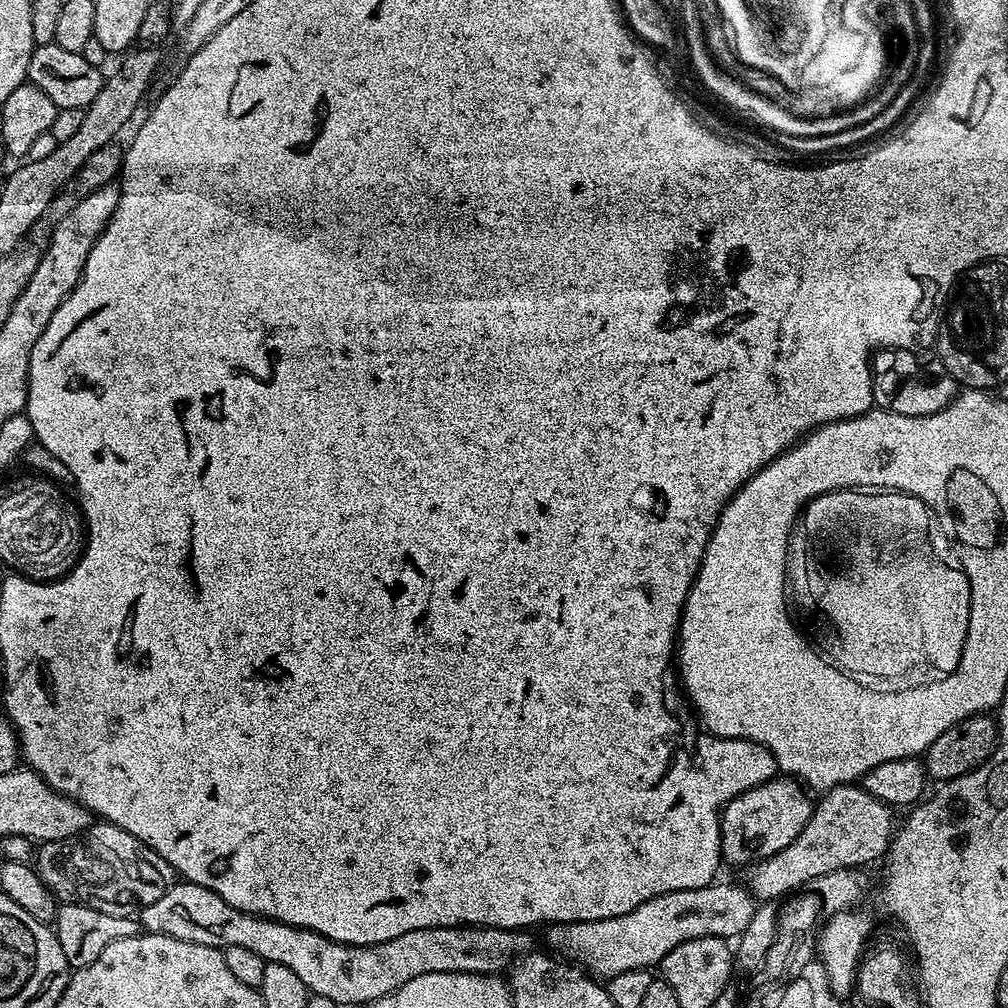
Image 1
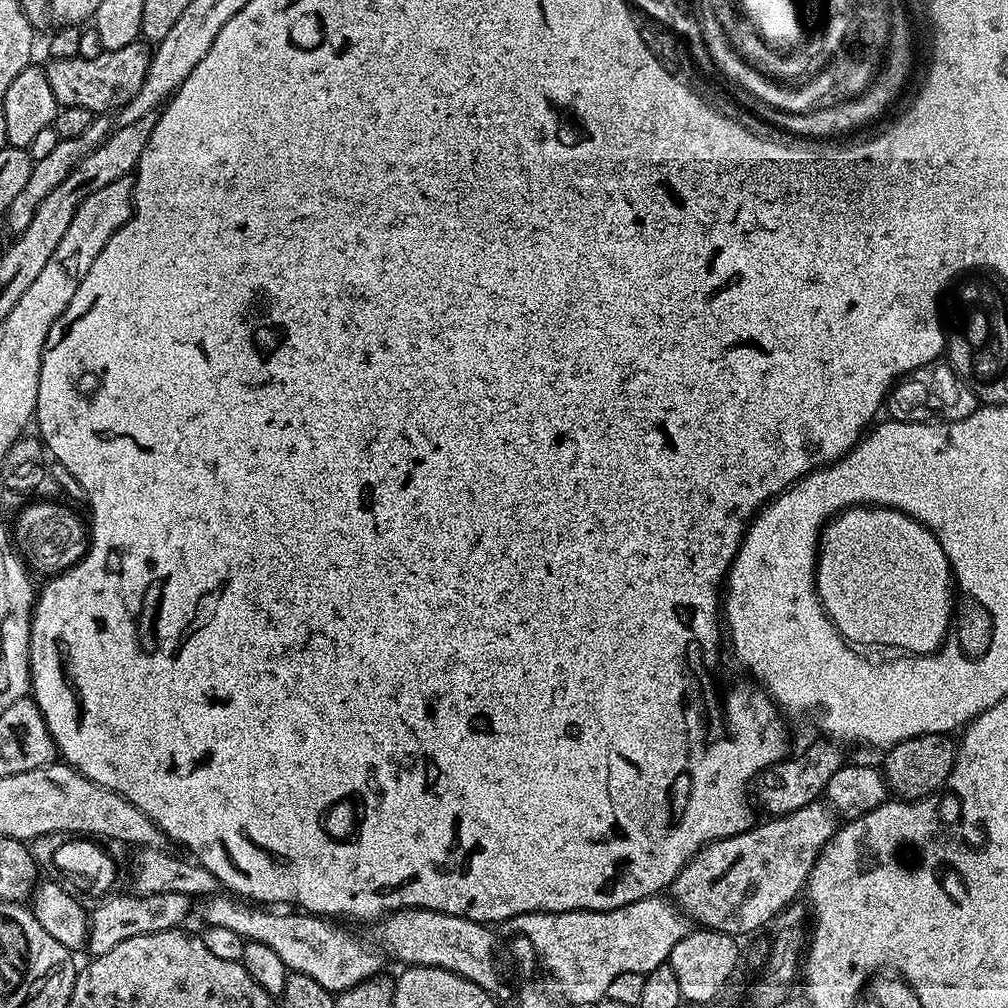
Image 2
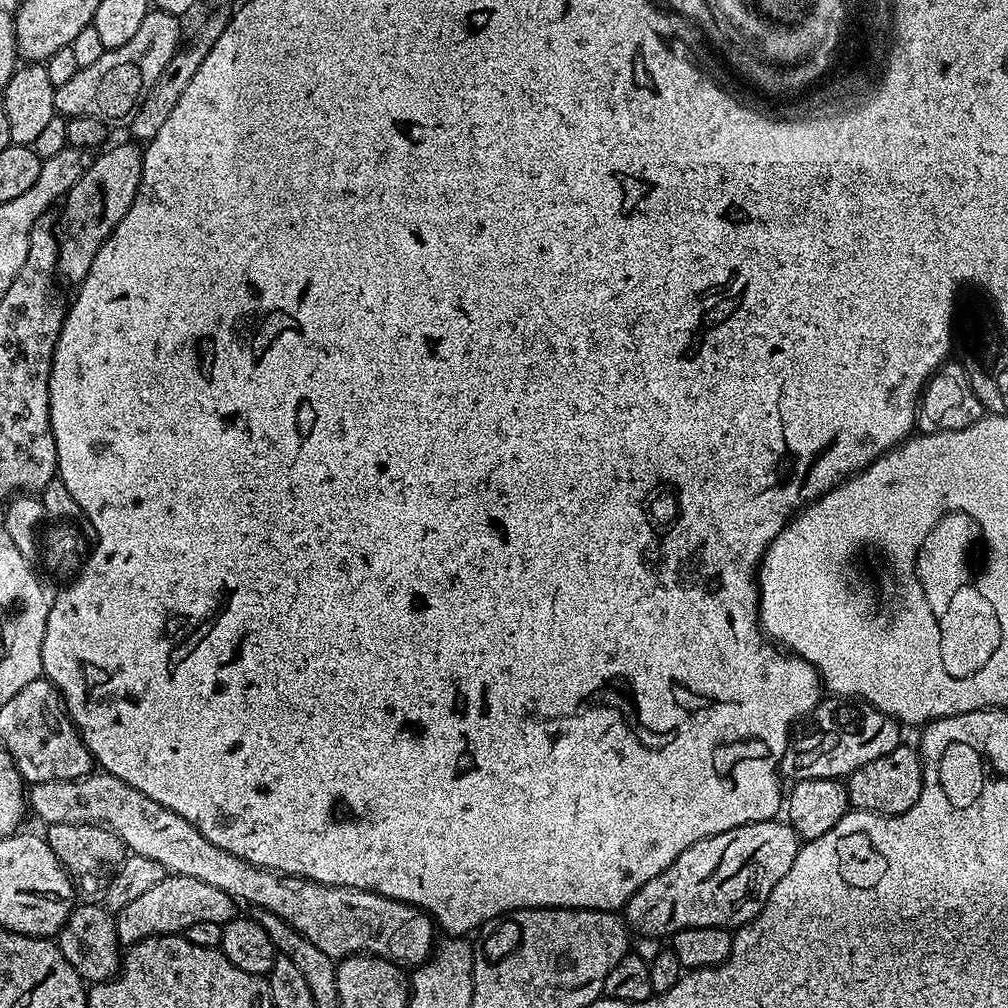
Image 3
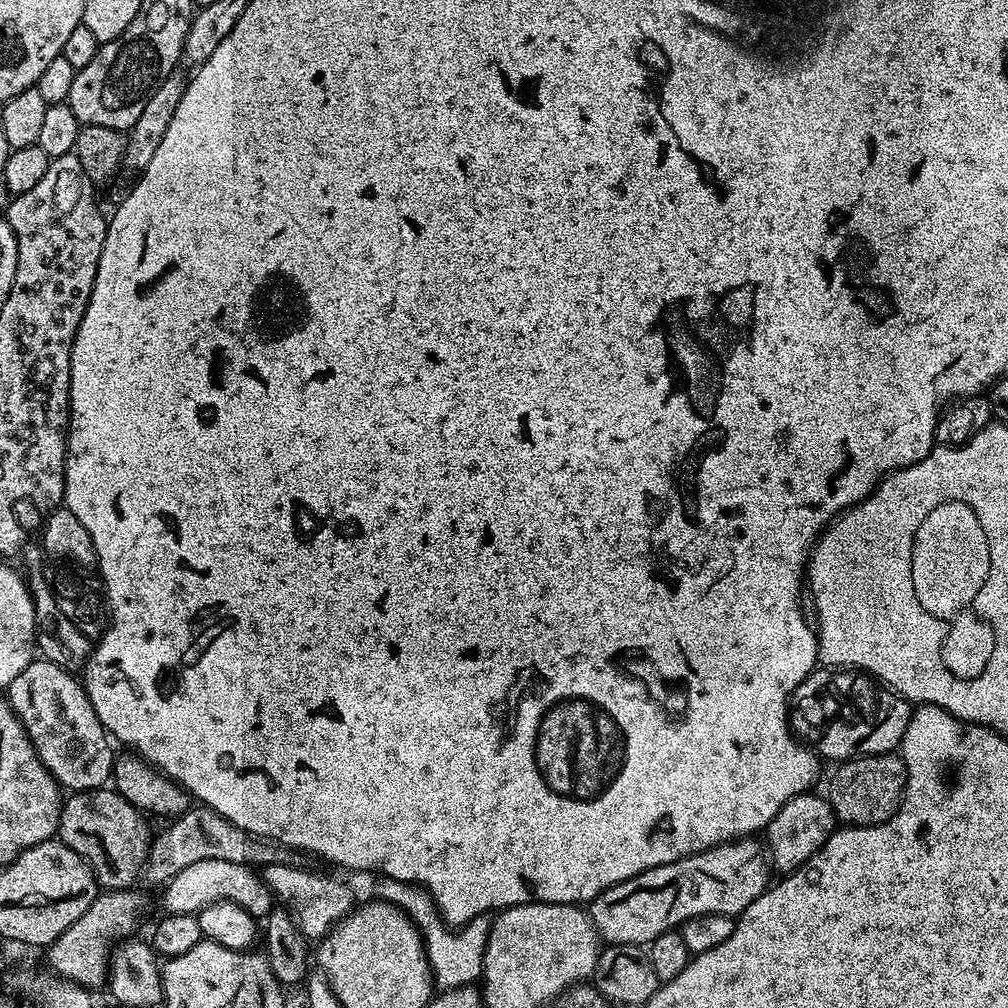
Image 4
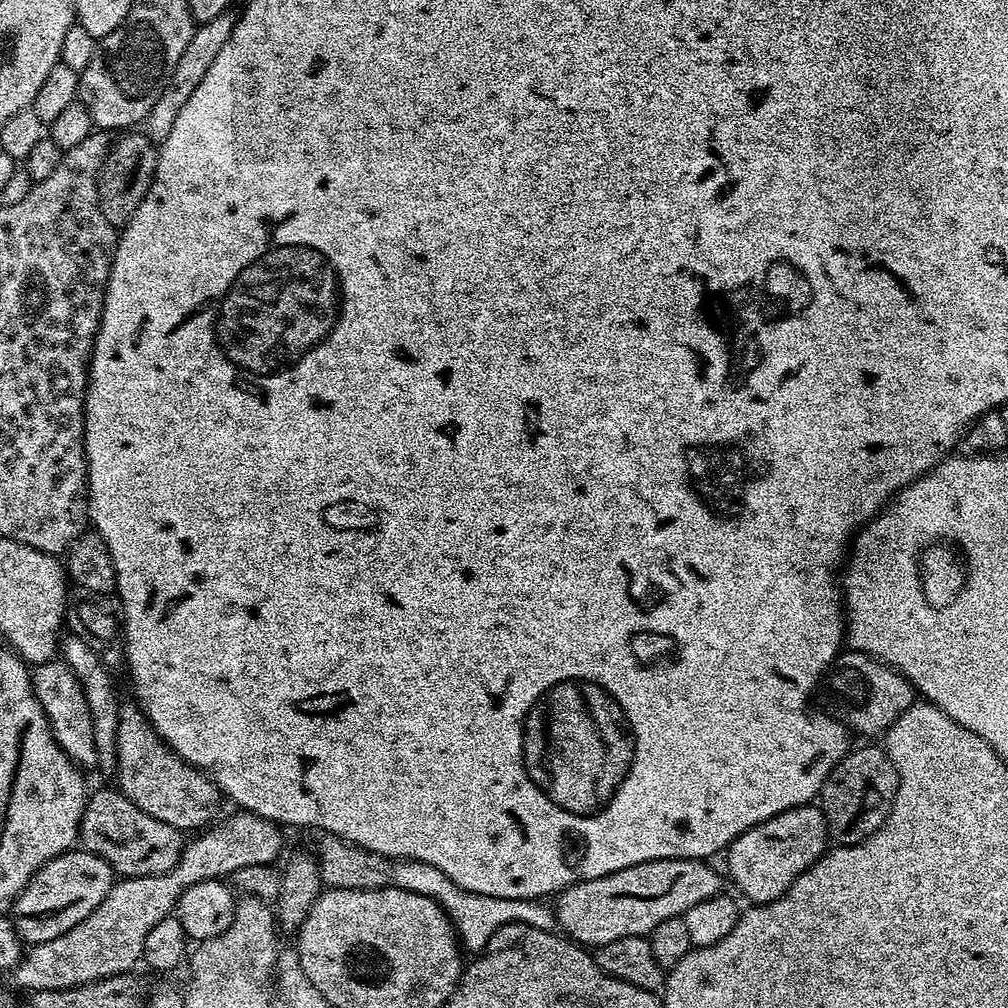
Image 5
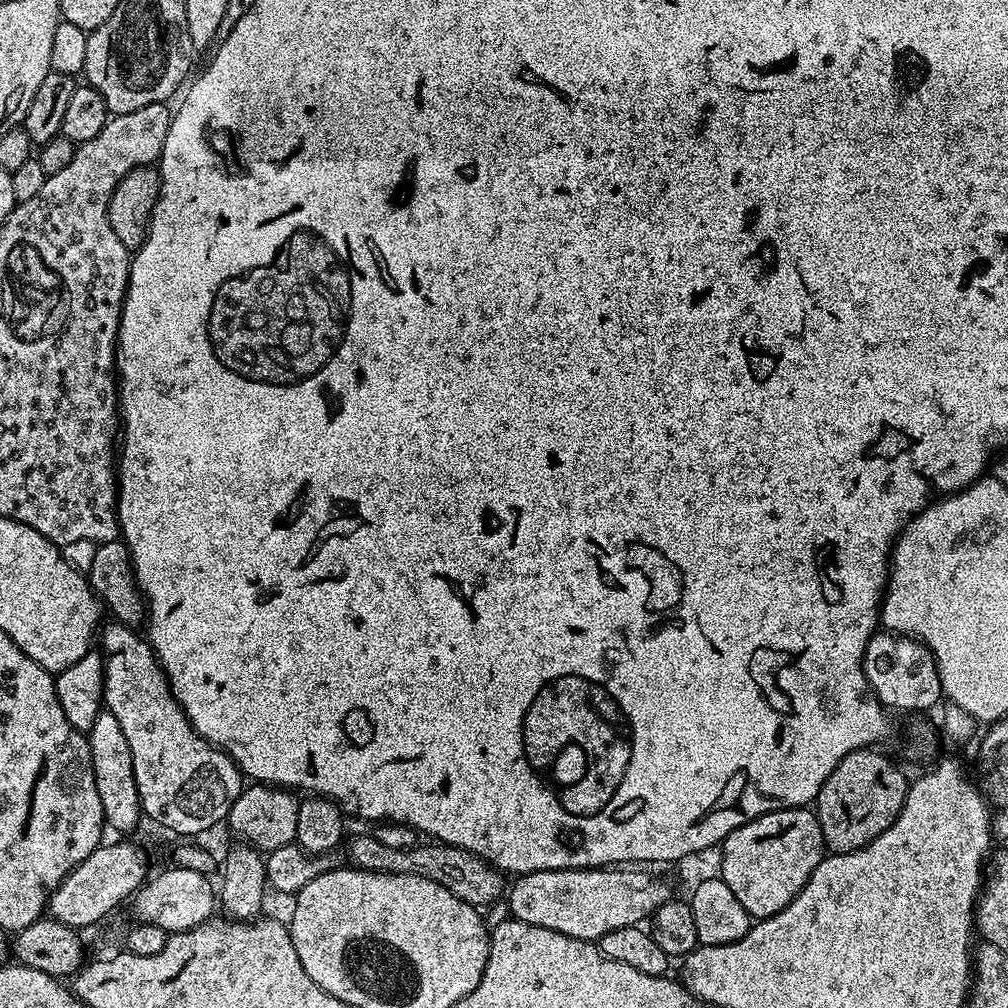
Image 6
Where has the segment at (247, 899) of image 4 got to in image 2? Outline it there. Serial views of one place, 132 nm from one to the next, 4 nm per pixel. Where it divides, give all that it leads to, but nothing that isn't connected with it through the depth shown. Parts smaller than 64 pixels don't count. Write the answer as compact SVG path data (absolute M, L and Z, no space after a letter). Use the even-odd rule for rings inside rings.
M186 894L114 895L101 899L96 908L90 912L86 945L86 952L88 952L89 957L107 954L109 950L114 950L114 946L118 946L118 942L126 942L126 938L180 928L183 925L183 920L187 918L192 904L194 908L193 897Z

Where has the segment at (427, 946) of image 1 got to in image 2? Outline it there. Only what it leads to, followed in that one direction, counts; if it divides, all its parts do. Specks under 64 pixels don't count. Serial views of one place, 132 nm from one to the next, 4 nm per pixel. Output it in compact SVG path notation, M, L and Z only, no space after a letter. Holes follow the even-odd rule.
M228 894L209 896L201 904L204 905L200 908L200 916L205 920L203 923L207 927L234 930L234 934L238 934L245 942L253 940L254 942L262 942L262 946L270 946L270 950L274 950L274 954L278 954L278 958L282 958L282 962L288 967L289 972L306 974L310 978L314 978L314 982L318 982L318 986L322 986L333 994L350 990L385 971L384 960L386 961L386 956L379 947L373 946L371 948L366 941L359 940L356 936L350 936L340 928L335 928L332 925L335 923L325 917L305 914L300 910L288 910L285 911L288 912L285 916L279 916L276 913L279 911L269 910L264 906L249 906Z

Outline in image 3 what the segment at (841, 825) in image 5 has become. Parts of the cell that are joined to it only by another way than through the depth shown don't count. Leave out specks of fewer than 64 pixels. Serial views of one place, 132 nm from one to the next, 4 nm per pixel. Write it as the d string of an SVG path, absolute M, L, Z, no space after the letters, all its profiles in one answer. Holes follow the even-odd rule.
M898 746L890 750L890 754L882 754L882 758L874 758L874 762L866 762L852 775L847 777L848 802L853 809L861 812L876 812L879 816L897 816L914 802L922 794L922 778L924 767L920 761L920 753L915 747L904 748Z

